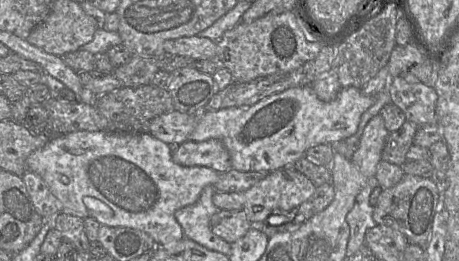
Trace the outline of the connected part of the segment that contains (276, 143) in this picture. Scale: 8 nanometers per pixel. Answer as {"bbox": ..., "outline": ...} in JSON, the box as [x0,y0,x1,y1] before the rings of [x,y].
{"bbox":[189,85,375,172],"outline":[[[310,85],[294,87],[248,107],[202,111],[189,140],[220,140],[230,155],[231,168],[240,172],[273,172],[292,167],[313,146],[336,143],[354,135],[361,115],[374,103],[375,96],[363,94],[353,86],[342,87],[330,102],[321,101]]]}

